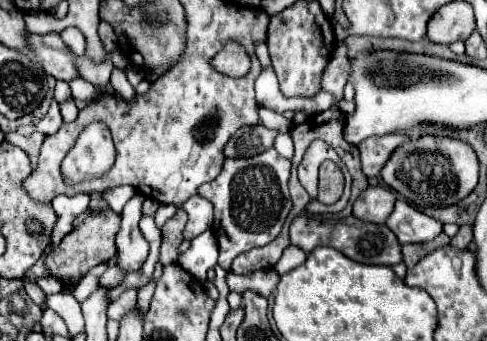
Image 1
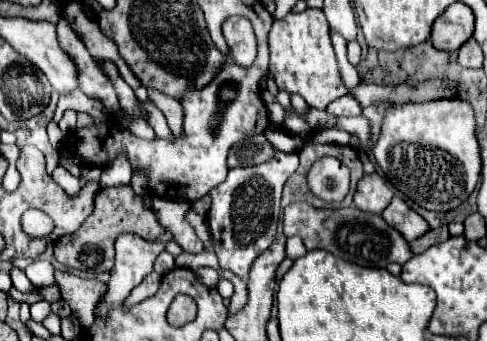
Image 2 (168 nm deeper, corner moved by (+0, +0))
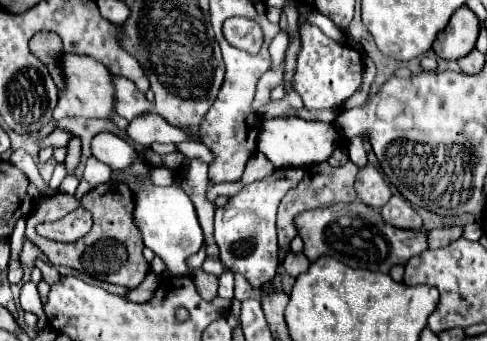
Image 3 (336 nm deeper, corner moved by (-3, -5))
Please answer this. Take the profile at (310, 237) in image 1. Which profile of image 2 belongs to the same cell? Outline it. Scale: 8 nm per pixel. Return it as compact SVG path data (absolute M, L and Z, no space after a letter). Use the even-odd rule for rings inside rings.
M307 202L289 204L283 210L283 232L287 236L301 236L307 250L323 248L333 256L355 262L359 266L385 268L391 262L405 264L413 256L407 240L393 226L389 226L381 216L357 210L355 206L339 210L319 210Z

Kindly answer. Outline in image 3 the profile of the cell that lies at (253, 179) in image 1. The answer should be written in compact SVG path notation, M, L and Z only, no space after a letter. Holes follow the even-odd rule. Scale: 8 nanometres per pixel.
M294 167L276 169L272 175L256 183L244 185L240 193L228 199L226 205L216 209L214 237L220 247L220 259L230 271L242 273L254 289L260 289L262 285L270 283L276 277L276 269L278 269L276 209L282 197L286 195L286 191L296 183L300 183L302 175L304 175L302 169L294 169Z

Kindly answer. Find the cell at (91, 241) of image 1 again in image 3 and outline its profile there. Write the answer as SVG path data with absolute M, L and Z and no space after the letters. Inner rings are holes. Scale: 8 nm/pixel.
M108 181L100 187L94 187L82 201L66 193L42 199L36 211L27 219L24 235L42 249L42 253L50 259L52 265L64 265L80 273L86 273L92 279L102 279L114 285L134 289L142 283L150 265L142 255L144 241L138 227L134 225L132 211L134 211L134 193L128 189L128 185L120 181ZM80 205L86 207L93 218L92 229L83 239L72 243L61 243L41 237L35 231L37 224L56 221Z

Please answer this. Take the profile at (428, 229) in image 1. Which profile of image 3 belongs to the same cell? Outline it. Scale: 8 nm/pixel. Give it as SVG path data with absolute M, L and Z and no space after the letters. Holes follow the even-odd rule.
M394 195L382 207L382 217L384 217L386 223L390 223L390 225L394 225L398 229L422 229L420 215L400 195Z

